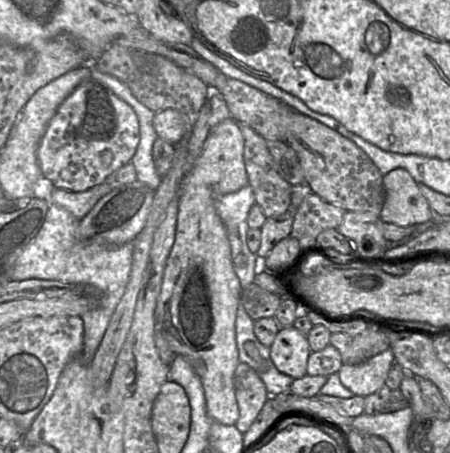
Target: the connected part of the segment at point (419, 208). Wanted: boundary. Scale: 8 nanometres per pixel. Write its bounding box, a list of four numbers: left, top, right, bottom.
[380,168,433,226]

